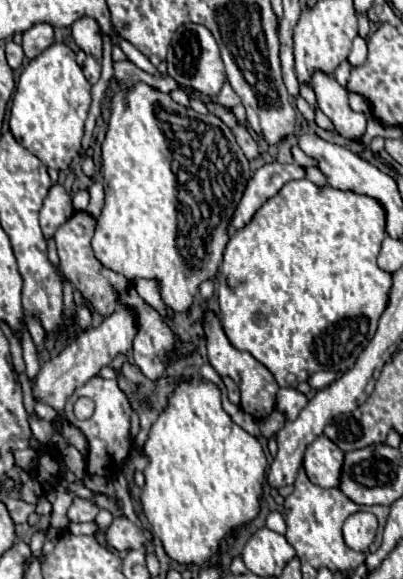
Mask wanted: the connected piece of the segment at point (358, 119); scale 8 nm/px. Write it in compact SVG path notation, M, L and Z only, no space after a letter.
M314 71L310 81L318 107L324 111L324 115L330 117L336 131L346 139L356 139L366 129L366 117L364 113L354 113L348 107L348 93L346 89L334 79L334 75Z

